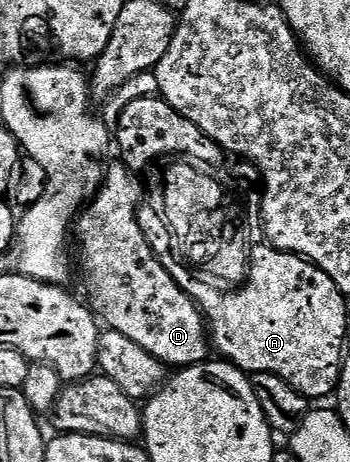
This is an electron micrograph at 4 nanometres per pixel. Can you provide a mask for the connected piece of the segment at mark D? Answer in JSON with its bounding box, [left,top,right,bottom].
[77,163,213,370]

